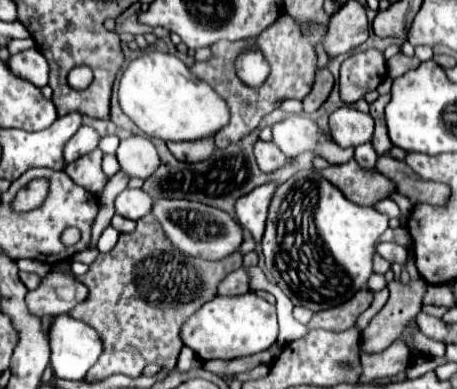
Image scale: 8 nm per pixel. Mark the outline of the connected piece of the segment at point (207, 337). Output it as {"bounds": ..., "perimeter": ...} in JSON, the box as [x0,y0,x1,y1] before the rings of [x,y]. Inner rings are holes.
{"bounds":[180,291,278,359],"perimeter":[[[254,291],[238,295],[238,297],[222,297],[216,295],[212,301],[204,303],[200,311],[196,311],[180,331],[182,343],[190,347],[200,359],[236,359],[260,353],[276,343],[278,337],[278,321],[276,307],[268,303],[264,297]]]}

